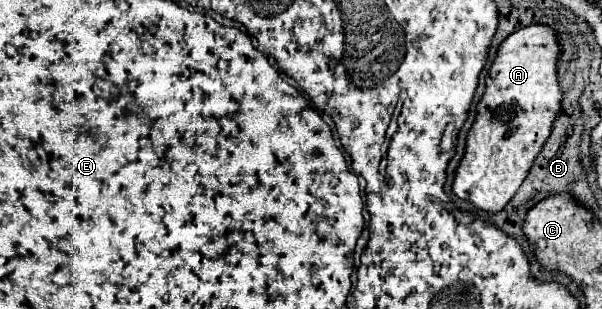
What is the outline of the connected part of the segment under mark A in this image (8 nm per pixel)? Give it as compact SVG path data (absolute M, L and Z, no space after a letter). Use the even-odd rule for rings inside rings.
M528 25L506 37L486 77L486 91L478 103L476 121L468 133L466 155L456 169L454 193L478 209L498 213L522 185L562 109L558 63L562 47L548 25Z

